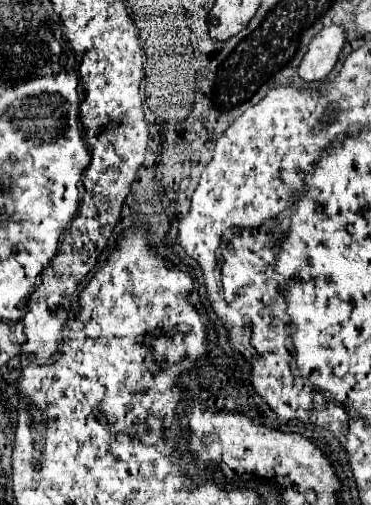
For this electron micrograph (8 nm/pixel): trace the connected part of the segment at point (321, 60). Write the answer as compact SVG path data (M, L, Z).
M331 25L319 31L313 37L307 55L299 65L299 77L305 81L325 79L333 71L339 53L345 47L345 37L347 35L343 25Z

